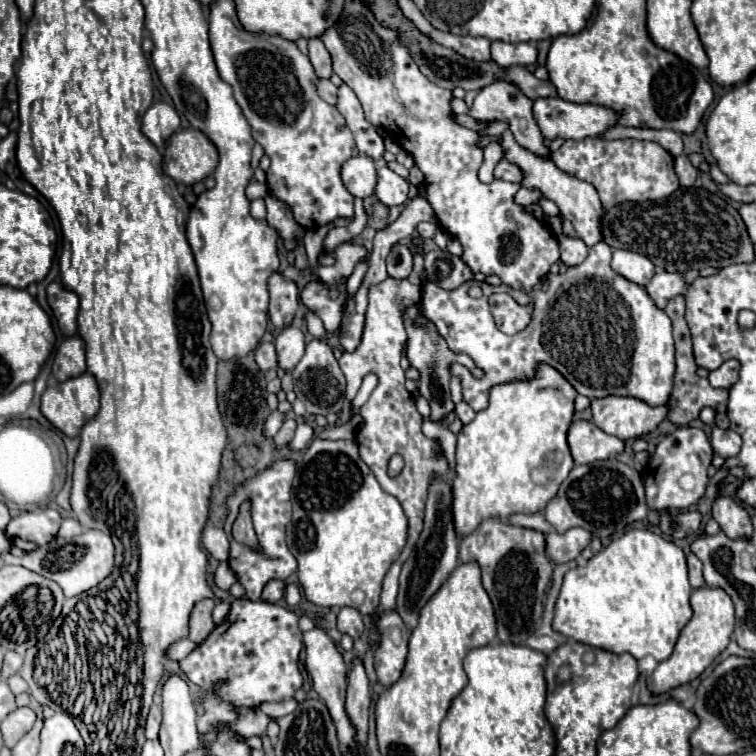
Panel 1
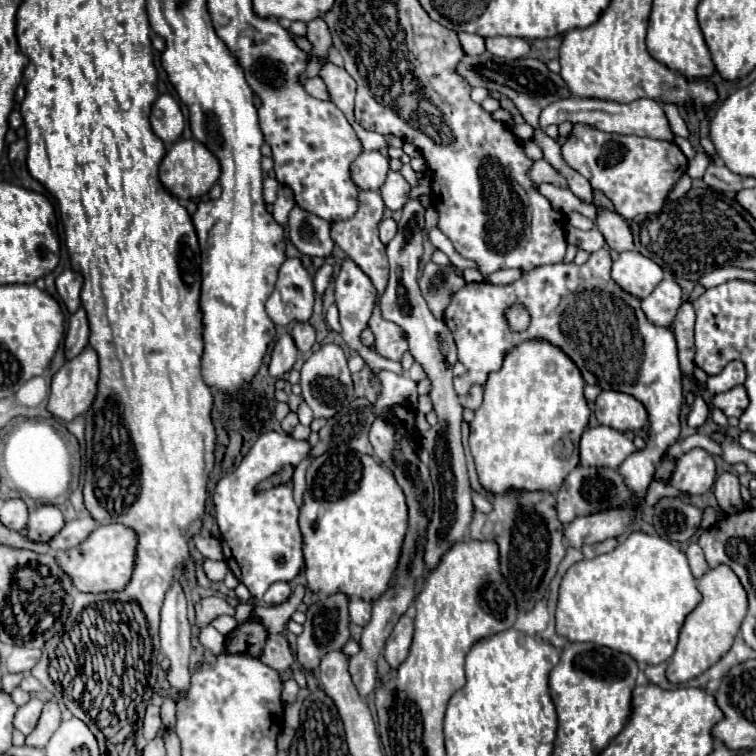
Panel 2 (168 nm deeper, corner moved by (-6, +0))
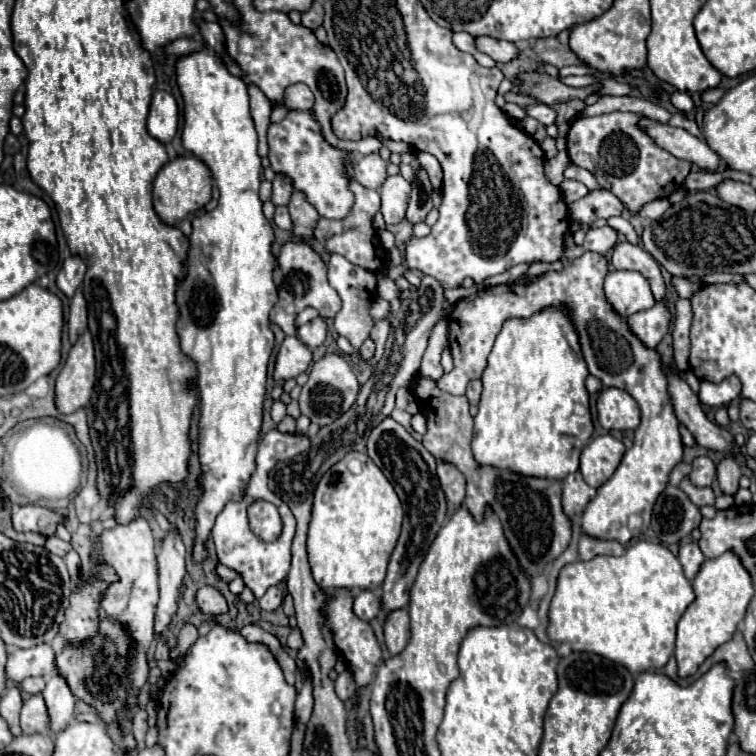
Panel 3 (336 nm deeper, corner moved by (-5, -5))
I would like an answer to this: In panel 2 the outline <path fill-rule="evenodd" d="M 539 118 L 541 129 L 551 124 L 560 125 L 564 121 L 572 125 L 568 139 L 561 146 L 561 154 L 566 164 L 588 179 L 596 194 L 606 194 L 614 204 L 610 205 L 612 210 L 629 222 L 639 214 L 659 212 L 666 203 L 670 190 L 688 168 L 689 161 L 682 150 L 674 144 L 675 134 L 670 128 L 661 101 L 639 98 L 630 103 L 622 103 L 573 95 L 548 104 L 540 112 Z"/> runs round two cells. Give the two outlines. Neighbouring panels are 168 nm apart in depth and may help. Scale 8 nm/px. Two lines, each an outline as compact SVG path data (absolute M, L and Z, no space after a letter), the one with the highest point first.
M573 95L548 104L540 112L539 118L541 129L547 128L551 124L560 125L567 121L572 126L583 123L596 127L603 132L640 136L663 142L674 143L675 139L675 134L672 132L672 128L670 128L670 123L668 123L668 118L663 110L661 101L656 101L652 98L639 98L639 100L634 100L630 103L622 103L613 102L613 100L597 99L595 97L582 98Z
M583 123L573 125L567 138L564 145L561 146L561 154L566 164L588 179L596 194L600 196L600 192L606 194L612 200L612 204L614 204L614 206L610 205L612 210L629 222L635 216L639 216L639 214L655 214L655 212L659 212L666 203L670 190L676 185L678 179L686 173L688 168L689 161L682 153L682 150L673 142L603 132L596 127Z

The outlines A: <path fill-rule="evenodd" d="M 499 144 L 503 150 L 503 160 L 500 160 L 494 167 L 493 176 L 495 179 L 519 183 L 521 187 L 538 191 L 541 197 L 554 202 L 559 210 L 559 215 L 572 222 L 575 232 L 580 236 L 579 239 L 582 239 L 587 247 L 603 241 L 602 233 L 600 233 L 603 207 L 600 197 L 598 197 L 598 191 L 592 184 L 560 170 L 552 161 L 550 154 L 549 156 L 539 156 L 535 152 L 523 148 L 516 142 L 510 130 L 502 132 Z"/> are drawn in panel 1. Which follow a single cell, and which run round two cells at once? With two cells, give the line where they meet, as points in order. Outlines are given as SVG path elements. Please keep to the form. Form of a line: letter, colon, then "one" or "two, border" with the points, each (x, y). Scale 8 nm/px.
A: two, border (503, 159), (514, 163), (520, 169), (520, 182)

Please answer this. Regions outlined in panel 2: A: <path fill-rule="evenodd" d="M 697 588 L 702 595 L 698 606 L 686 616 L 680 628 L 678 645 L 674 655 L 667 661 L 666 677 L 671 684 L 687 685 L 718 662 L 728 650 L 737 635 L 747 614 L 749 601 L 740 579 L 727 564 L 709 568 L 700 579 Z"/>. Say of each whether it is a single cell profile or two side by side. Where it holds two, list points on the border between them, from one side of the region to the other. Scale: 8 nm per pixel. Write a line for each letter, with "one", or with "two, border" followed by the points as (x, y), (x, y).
A: one

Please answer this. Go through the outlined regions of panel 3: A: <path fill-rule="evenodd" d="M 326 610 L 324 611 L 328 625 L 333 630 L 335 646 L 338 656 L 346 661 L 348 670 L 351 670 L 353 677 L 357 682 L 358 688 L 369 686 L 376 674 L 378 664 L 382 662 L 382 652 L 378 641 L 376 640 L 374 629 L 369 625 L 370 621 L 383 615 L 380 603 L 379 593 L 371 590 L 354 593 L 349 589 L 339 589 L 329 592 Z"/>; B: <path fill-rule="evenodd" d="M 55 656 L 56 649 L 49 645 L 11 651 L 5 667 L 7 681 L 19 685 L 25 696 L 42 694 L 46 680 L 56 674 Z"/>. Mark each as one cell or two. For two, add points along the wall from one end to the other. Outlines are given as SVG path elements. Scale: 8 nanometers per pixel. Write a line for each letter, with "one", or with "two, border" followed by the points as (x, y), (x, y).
A: two, border (355, 593), (351, 605), (352, 611), (368, 622)
B: two, border (46, 679), (43, 676), (37, 675), (27, 676), (19, 685)

